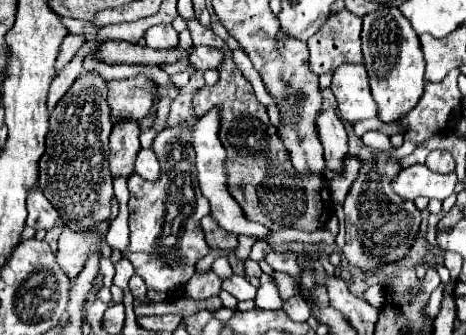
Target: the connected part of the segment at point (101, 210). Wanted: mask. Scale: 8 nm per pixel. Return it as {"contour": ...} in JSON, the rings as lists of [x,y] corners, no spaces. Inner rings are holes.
{"contour":[[[87,72],[79,76],[67,94],[57,102],[49,114],[49,134],[47,148],[39,160],[39,188],[45,198],[55,206],[65,226],[73,230],[83,230],[105,220],[111,214],[109,200],[113,196],[111,170],[109,170],[109,134],[111,134],[111,108],[107,106],[107,80],[97,72]]]}

